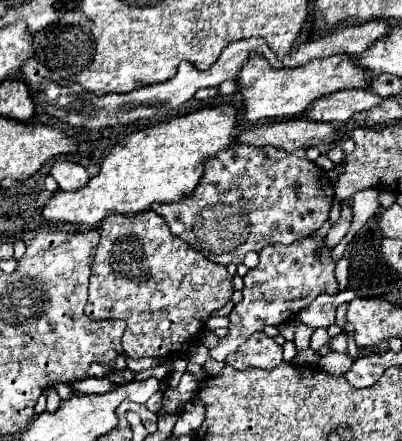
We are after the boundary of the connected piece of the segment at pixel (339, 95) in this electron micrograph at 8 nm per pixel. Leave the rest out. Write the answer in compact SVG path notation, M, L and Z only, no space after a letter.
M357 88L349 92L333 92L315 100L311 108L305 110L305 118L319 122L345 122L355 112L365 112L381 104L381 96L367 88Z

